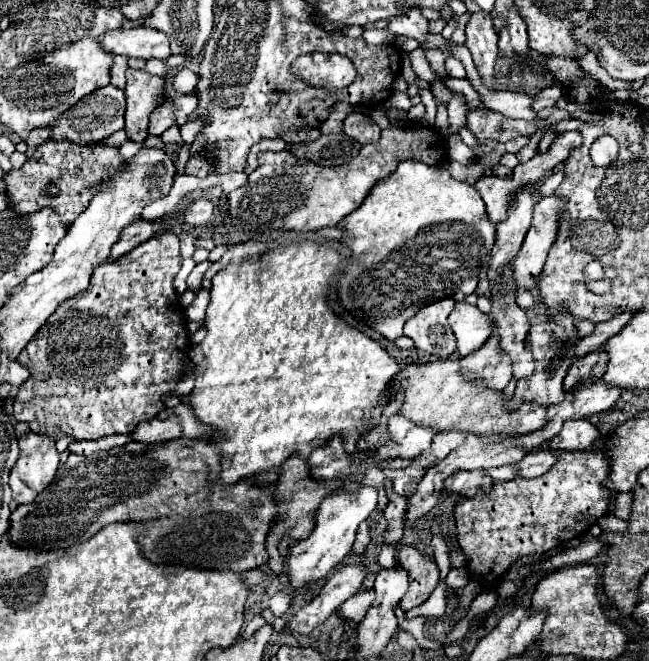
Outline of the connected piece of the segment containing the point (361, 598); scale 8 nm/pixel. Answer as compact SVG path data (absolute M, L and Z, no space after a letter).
M360 589L356 595L352 595L348 601L344 601L336 613L344 619L352 619L352 621L360 623L364 619L366 611L370 609L372 601L374 601L374 593Z

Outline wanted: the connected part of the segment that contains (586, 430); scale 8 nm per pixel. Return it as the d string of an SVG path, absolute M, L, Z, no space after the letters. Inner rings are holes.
M576 419L566 421L562 431L548 441L548 447L562 451L582 451L594 445L598 437L600 437L598 429L588 419Z

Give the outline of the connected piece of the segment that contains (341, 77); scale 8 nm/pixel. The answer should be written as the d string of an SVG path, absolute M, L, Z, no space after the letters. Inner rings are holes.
M308 53L294 61L294 73L310 85L336 91L354 81L356 68L340 53Z

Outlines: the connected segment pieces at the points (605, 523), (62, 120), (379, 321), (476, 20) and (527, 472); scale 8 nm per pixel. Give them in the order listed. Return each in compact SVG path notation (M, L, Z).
M614 515L604 517L598 525L602 527L604 533L624 533L628 529L628 521L622 521L622 519L614 517Z
M106 85L102 89L96 89L94 93L82 97L76 105L72 105L68 111L64 111L54 125L50 125L50 137L56 141L70 141L76 145L96 145L110 137L114 131L124 127L124 91L120 91L114 85Z
M402 161L394 175L382 179L364 203L342 221L342 227L344 237L352 243L356 265L348 267L338 279L340 301L358 321L370 325L390 341L402 335L406 319L422 307L442 297L452 297L458 291L474 293L478 273L496 241L496 225L488 221L480 193L470 183L454 179L444 167L428 167L420 161Z
M470 13L466 23L466 47L472 53L472 59L490 89L498 89L494 83L494 63L498 59L498 35L492 27L490 13Z
M530 451L522 461L516 463L518 467L518 477L540 477L554 465L554 455L548 451Z

